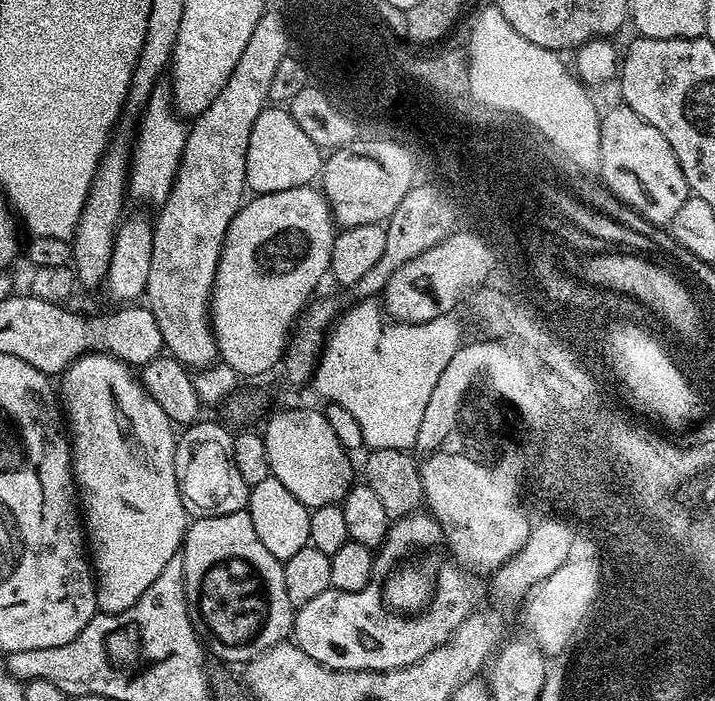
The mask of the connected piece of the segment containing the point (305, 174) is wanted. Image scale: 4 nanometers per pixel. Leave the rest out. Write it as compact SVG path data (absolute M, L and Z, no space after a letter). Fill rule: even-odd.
M265 106L250 130L250 146L246 146L246 182L253 193L281 192L311 185L320 175L322 150L294 122L284 106Z

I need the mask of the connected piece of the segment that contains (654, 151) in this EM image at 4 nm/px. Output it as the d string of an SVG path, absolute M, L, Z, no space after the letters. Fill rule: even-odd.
M616 102L609 112L605 111L601 115L600 120L601 164L598 173L599 179L604 179L605 186L621 200L619 202L621 205L631 208L649 223L657 226L671 225L674 214L678 214L682 202L686 202L690 189L682 174L682 166L678 166L678 158L674 154L670 142L666 142L666 138L662 138L662 133L654 130L654 126L650 126L650 122L638 118L638 114L634 114L634 110L630 110L628 105L623 102Z

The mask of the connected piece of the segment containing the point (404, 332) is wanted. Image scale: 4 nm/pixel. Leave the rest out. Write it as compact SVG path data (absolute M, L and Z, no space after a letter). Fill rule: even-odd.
M360 298L355 303L353 308L345 307L332 325L316 365L314 385L325 396L325 401L340 404L342 410L350 410L350 414L354 414L354 422L358 422L369 449L415 449L426 402L430 402L430 394L434 386L438 386L438 378L442 378L446 362L454 358L462 343L460 324L452 314L421 324L403 324L400 320L389 318L375 299Z

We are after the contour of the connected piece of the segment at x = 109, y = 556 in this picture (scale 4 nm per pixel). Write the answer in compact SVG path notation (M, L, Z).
M89 352L88 355L80 357L69 366L67 372L63 373L58 384L58 399L62 405L63 415L66 417L67 427L70 429L70 447L72 449L72 475L78 489L78 500L82 505L82 524L86 529L86 544L90 549L90 563L96 577L96 606L100 612L106 614L118 614L122 610L130 610L150 590L150 586L162 574L166 562L174 558L181 551L184 542L184 533L188 530L190 517L188 511L182 506L182 498L178 490L178 478L174 472L174 450L176 449L177 429L172 419L158 406L152 395L140 383L137 373L133 371L124 361L115 356L103 352Z

